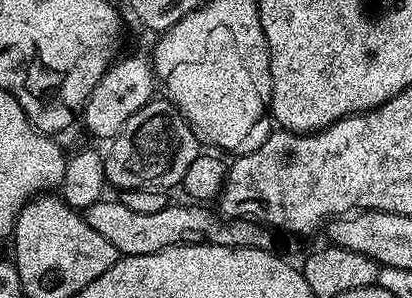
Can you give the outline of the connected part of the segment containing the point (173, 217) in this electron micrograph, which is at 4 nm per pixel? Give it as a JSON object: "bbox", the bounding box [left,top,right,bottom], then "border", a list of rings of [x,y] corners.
{"bbox":[85,198,272,256],"border":[[[104,198],[86,208],[85,215],[89,226],[93,226],[93,230],[97,230],[101,238],[113,242],[120,256],[157,254],[157,250],[165,250],[178,244],[216,244],[230,248],[272,247],[272,233],[264,225],[254,224],[252,220],[220,218],[214,211],[211,213],[205,209],[208,207],[195,202],[186,203],[168,203],[167,207],[157,210],[157,214],[136,214],[134,210],[129,210],[129,206],[123,204],[122,199]]]}

